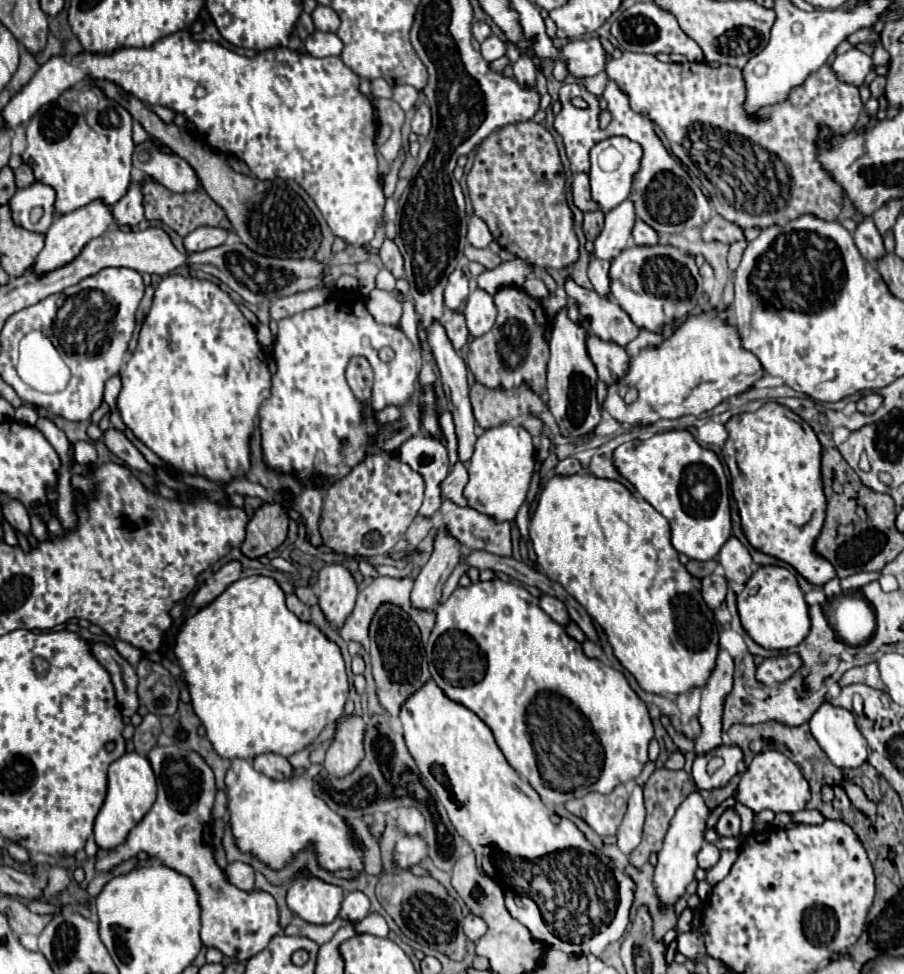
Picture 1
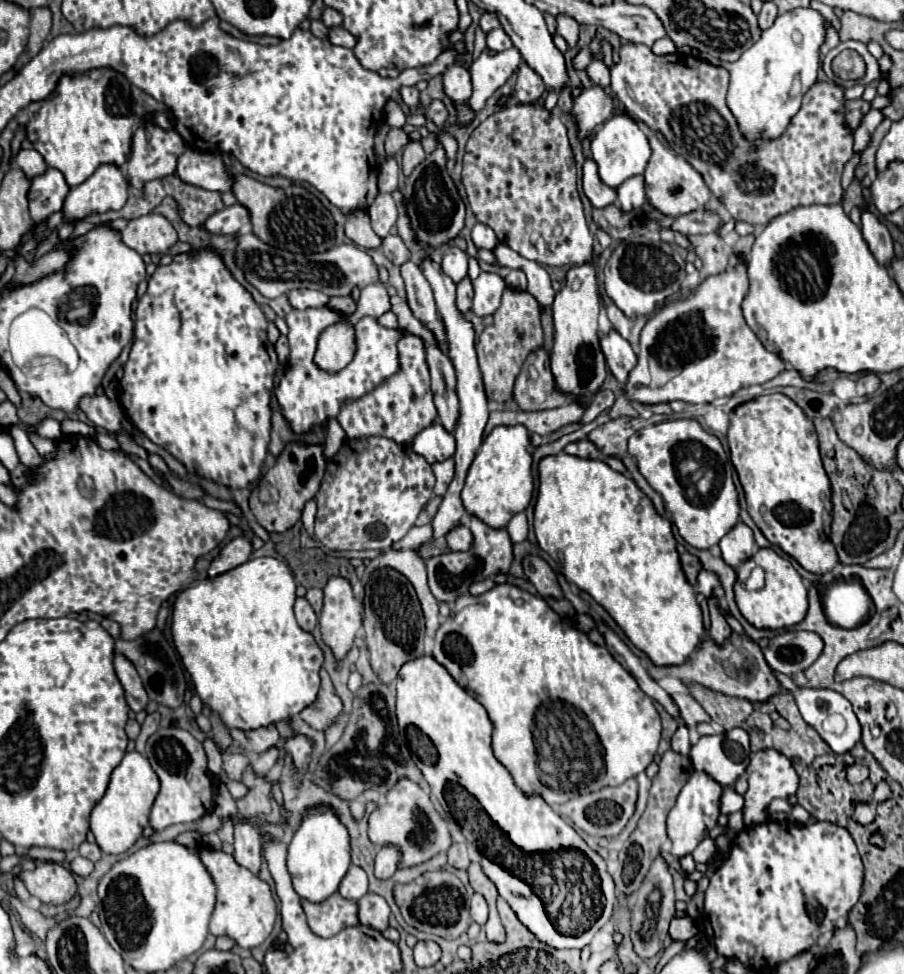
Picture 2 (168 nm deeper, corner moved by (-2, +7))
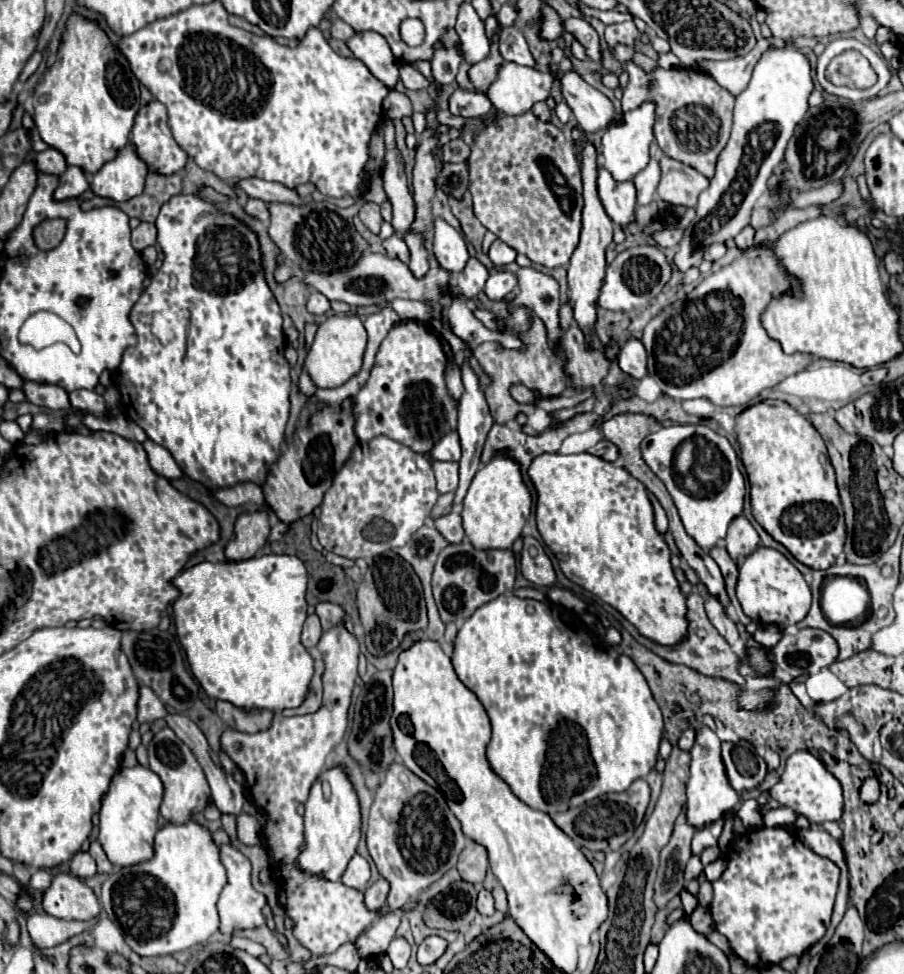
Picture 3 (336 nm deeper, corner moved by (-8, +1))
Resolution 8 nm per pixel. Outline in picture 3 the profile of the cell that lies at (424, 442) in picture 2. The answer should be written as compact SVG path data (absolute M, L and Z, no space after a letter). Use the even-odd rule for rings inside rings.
M452 430L448 432L444 438L440 438L432 450L428 452L428 456L432 460L460 460L460 440L458 440L458 432Z

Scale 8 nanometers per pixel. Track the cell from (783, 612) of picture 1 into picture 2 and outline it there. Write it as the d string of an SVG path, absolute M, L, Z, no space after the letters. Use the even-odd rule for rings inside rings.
M760 548L752 558L748 558L740 568L738 568L738 580L734 586L736 594L736 604L742 612L742 616L756 628L768 628L768 630L782 630L798 624L804 620L806 610L808 610L808 596L806 596L806 586L802 584L802 576L796 572L796 568L782 556L778 556L772 548ZM756 568L764 568L766 574L766 586L758 592L748 592L742 588L742 580L748 578L748 574Z

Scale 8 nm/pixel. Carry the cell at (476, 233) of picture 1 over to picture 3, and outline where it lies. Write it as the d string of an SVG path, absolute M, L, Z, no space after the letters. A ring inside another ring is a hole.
M494 240L492 246L490 246L490 250L488 250L488 256L490 256L490 260L492 260L494 266L504 266L504 264L514 262L516 252L510 246L506 246L502 240Z

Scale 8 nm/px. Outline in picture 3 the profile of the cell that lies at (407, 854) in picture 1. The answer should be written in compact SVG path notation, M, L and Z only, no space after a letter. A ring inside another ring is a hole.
M380 878L378 882L370 884L370 888L366 890L366 904L372 910L380 910L386 904L386 896L388 896L390 884L386 878Z

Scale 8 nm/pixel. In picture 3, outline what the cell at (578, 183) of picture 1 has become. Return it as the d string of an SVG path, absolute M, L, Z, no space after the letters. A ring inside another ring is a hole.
M598 168L598 196L614 224L630 224L636 208L636 190L632 182L616 182L606 168Z

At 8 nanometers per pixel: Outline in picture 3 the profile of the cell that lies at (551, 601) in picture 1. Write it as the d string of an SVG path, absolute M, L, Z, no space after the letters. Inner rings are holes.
M524 538L520 570L526 580L530 580L532 584L536 584L540 588L550 588L556 584L554 566L552 566L550 558L546 556L546 552L542 550L540 542L534 538Z

